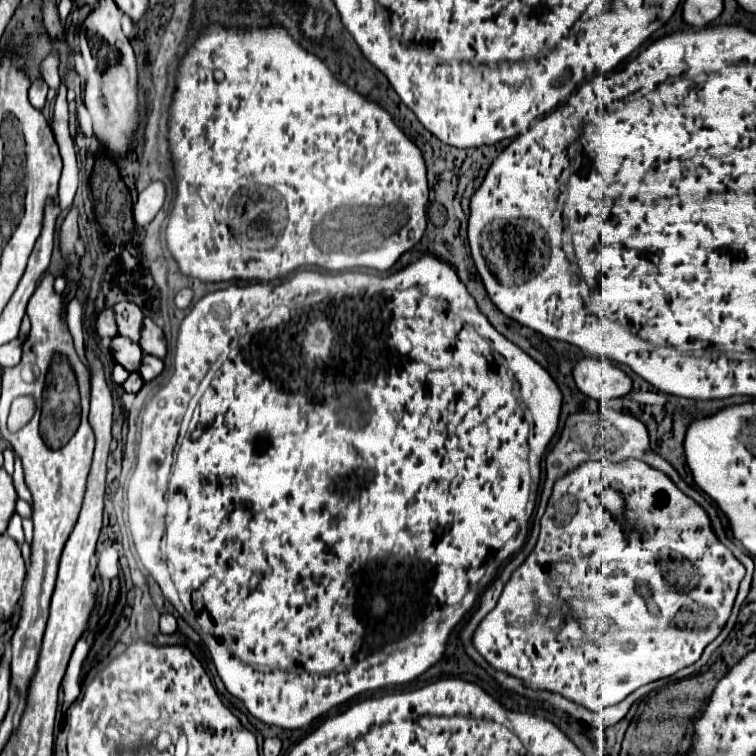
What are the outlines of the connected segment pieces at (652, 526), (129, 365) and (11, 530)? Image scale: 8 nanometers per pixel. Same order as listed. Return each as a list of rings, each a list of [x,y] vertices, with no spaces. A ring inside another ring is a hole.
[[[605,459],[587,461],[587,465],[579,465],[575,471],[567,473],[555,483],[547,511],[541,519],[541,535],[535,551],[531,553],[531,559],[527,559],[513,573],[513,577],[509,579],[509,583],[505,585],[499,597],[497,607],[477,627],[473,635],[473,645],[495,669],[521,677],[523,681],[527,681],[527,685],[535,689],[555,691],[587,709],[601,711],[609,705],[623,701],[629,693],[633,693],[641,685],[647,685],[663,677],[671,677],[679,669],[693,665],[701,657],[703,649],[719,635],[719,631],[727,623],[743,573],[745,573],[743,563],[739,563],[735,555],[717,539],[711,521],[707,513],[701,509],[701,505],[695,505],[695,501],[691,501],[685,493],[679,493],[679,489],[675,489],[675,483],[665,473],[659,473],[657,469],[645,465],[643,461],[633,461],[633,459],[623,463],[611,463]],[[609,487],[615,487],[623,493],[625,507],[619,513],[609,511],[601,503],[601,491]]]
[[[115,337],[111,341],[111,351],[117,363],[121,363],[127,371],[139,371],[143,361],[143,349],[139,349],[139,343],[131,343],[125,337]]]
[[[17,513],[11,517],[9,527],[7,527],[7,533],[9,533],[9,535],[11,535],[19,545],[25,543],[25,535],[23,535],[23,527],[21,527],[21,517],[19,517]]]

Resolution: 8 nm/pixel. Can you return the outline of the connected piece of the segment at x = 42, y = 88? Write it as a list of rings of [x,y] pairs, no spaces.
[[[35,79],[35,81],[31,83],[31,89],[29,89],[29,101],[31,101],[31,105],[33,105],[35,109],[41,109],[41,107],[45,105],[47,91],[49,91],[49,87],[47,87],[47,83],[45,83],[43,79]]]

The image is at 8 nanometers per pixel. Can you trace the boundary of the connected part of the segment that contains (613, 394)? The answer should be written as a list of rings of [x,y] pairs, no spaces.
[[[599,357],[581,359],[573,369],[573,377],[581,393],[597,401],[619,399],[633,389],[633,381],[627,373]]]

